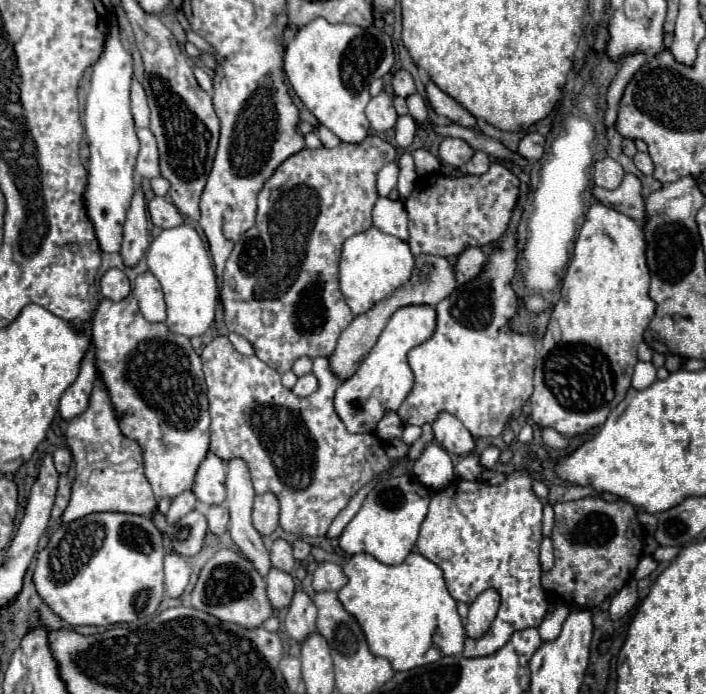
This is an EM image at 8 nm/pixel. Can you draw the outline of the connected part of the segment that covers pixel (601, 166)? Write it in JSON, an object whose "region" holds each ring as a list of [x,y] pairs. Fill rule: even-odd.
{"region":[[[605,157],[601,161],[595,163],[595,173],[593,173],[593,181],[597,187],[603,187],[603,189],[617,189],[621,185],[621,179],[623,179],[625,171],[621,169],[621,165],[611,159],[611,157]]]}

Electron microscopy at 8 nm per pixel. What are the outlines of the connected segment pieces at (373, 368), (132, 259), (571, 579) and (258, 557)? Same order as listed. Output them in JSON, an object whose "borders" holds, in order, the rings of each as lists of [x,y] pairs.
{"borders":[[[[409,305],[409,307],[403,307],[403,309],[393,313],[391,321],[383,329],[381,337],[377,339],[377,343],[373,345],[369,355],[363,359],[359,369],[349,379],[345,379],[335,391],[335,411],[337,411],[339,419],[343,421],[343,425],[347,427],[349,433],[371,433],[371,431],[375,431],[375,425],[381,421],[381,417],[387,411],[397,411],[399,409],[399,405],[405,401],[405,397],[413,389],[413,371],[407,363],[407,353],[413,347],[427,341],[433,335],[433,331],[435,331],[435,309],[433,307]]],[[[139,189],[133,195],[131,207],[127,211],[125,227],[123,227],[123,245],[121,245],[121,257],[125,267],[135,267],[145,251],[149,247],[147,239],[147,205],[143,199],[143,191]]],[[[583,497],[579,501],[557,503],[555,511],[555,527],[553,527],[553,551],[555,551],[555,567],[541,577],[541,585],[545,591],[551,591],[563,597],[571,607],[599,607],[607,597],[613,597],[621,591],[621,587],[631,579],[639,559],[643,557],[643,537],[645,531],[637,519],[637,511],[627,501],[605,501],[601,497]]],[[[239,457],[225,461],[225,465],[227,465],[227,481],[225,481],[225,487],[227,487],[227,499],[225,499],[225,505],[227,505],[229,513],[231,513],[229,533],[231,533],[233,541],[237,543],[239,551],[255,565],[255,569],[257,569],[261,575],[267,575],[269,569],[271,569],[269,551],[265,549],[265,545],[263,545],[263,541],[261,541],[261,535],[257,533],[257,529],[255,529],[253,523],[251,523],[251,507],[253,507],[255,491],[253,491],[253,485],[251,485],[249,467],[247,467],[245,461],[241,461]]]]}

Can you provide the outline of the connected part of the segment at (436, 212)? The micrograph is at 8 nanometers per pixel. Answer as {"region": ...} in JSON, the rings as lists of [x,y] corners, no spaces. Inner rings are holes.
{"region":[[[493,161],[485,175],[465,175],[451,179],[443,173],[423,175],[417,179],[413,193],[405,201],[409,213],[409,247],[413,255],[441,255],[447,259],[457,257],[465,247],[483,247],[497,241],[511,219],[519,195],[519,179],[503,167],[503,163]]]}

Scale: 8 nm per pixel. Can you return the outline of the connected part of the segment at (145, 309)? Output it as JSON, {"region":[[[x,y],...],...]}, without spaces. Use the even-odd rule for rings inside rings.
{"region":[[[147,271],[147,273],[137,275],[133,295],[137,297],[139,309],[141,309],[141,313],[147,321],[155,323],[155,321],[165,321],[167,319],[161,283],[157,281],[157,277],[153,273]]]}

